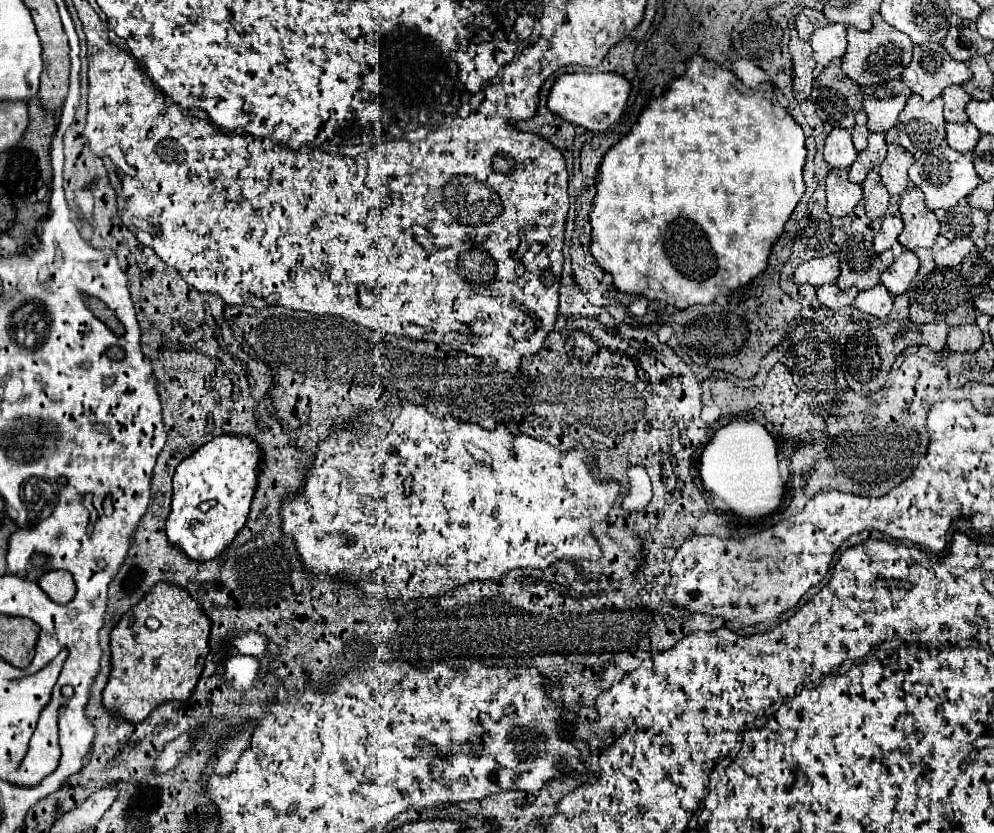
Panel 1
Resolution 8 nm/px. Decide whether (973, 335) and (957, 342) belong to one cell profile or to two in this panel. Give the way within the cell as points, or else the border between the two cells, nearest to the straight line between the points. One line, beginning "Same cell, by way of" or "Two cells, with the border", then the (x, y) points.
Same cell, by way of (966, 340)

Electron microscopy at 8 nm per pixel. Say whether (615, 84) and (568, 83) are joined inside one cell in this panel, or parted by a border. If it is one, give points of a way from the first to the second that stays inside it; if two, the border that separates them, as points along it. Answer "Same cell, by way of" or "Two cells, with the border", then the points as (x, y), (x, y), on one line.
Same cell, by way of (589, 97)

